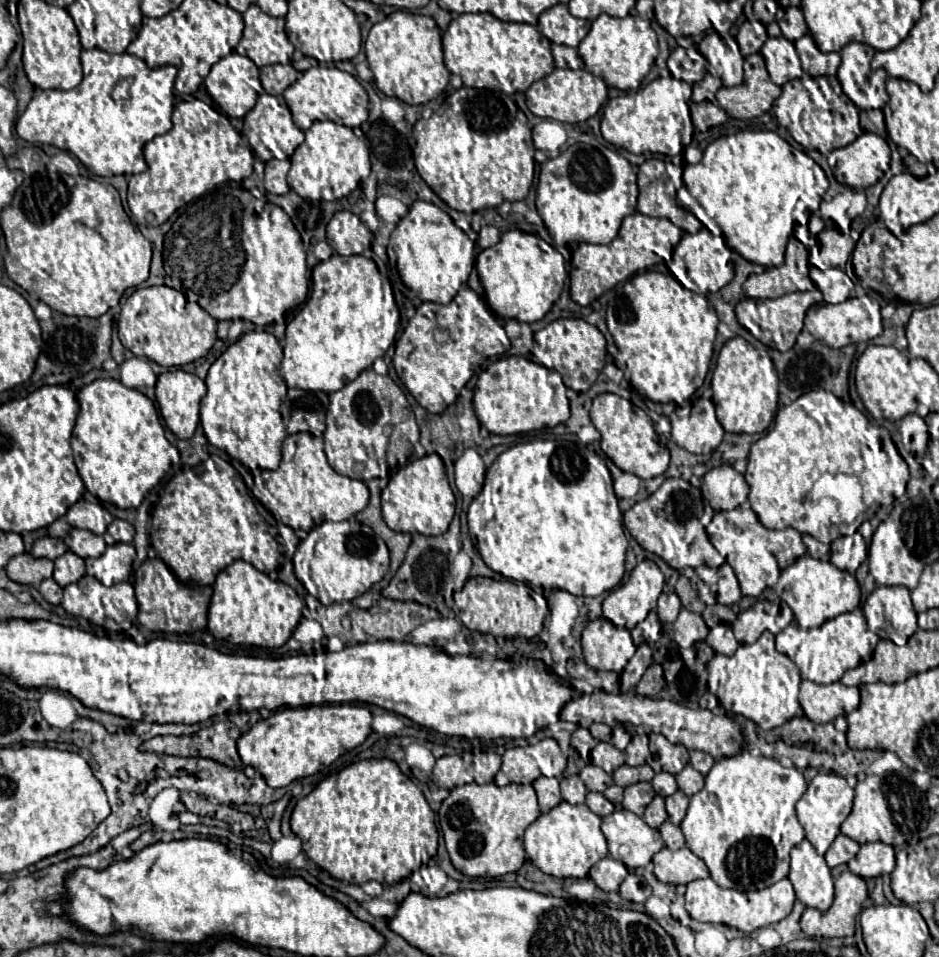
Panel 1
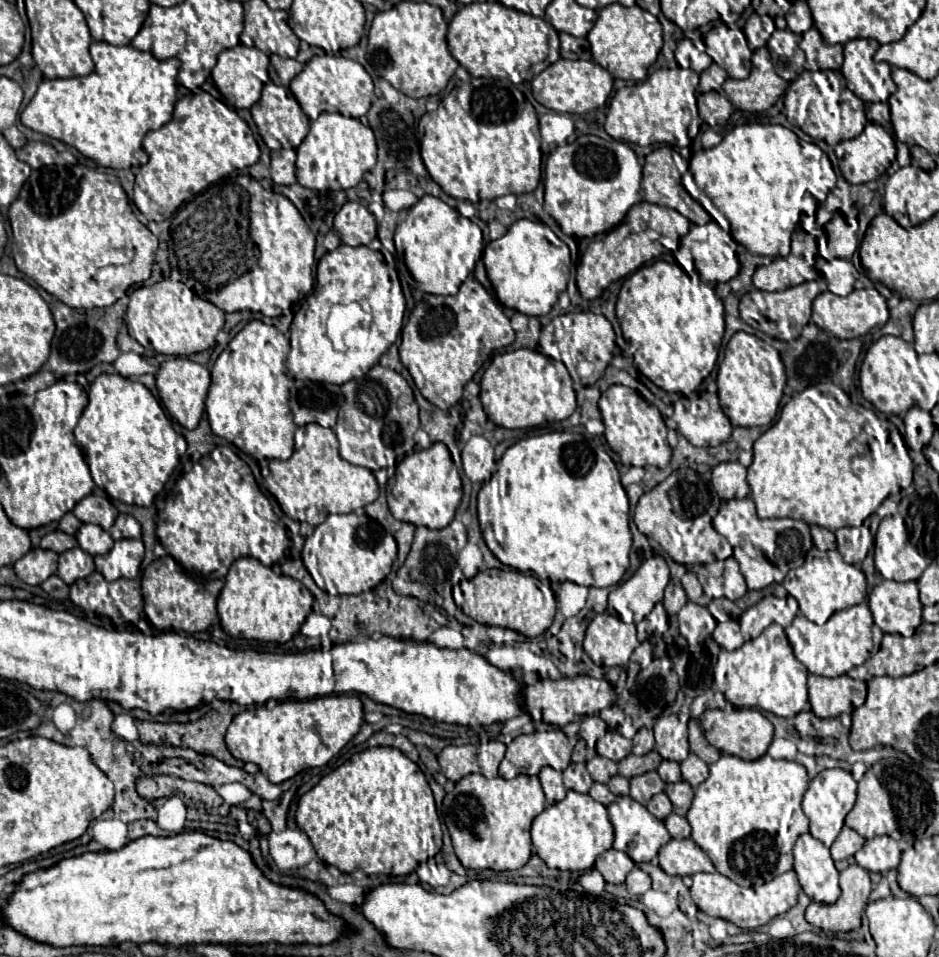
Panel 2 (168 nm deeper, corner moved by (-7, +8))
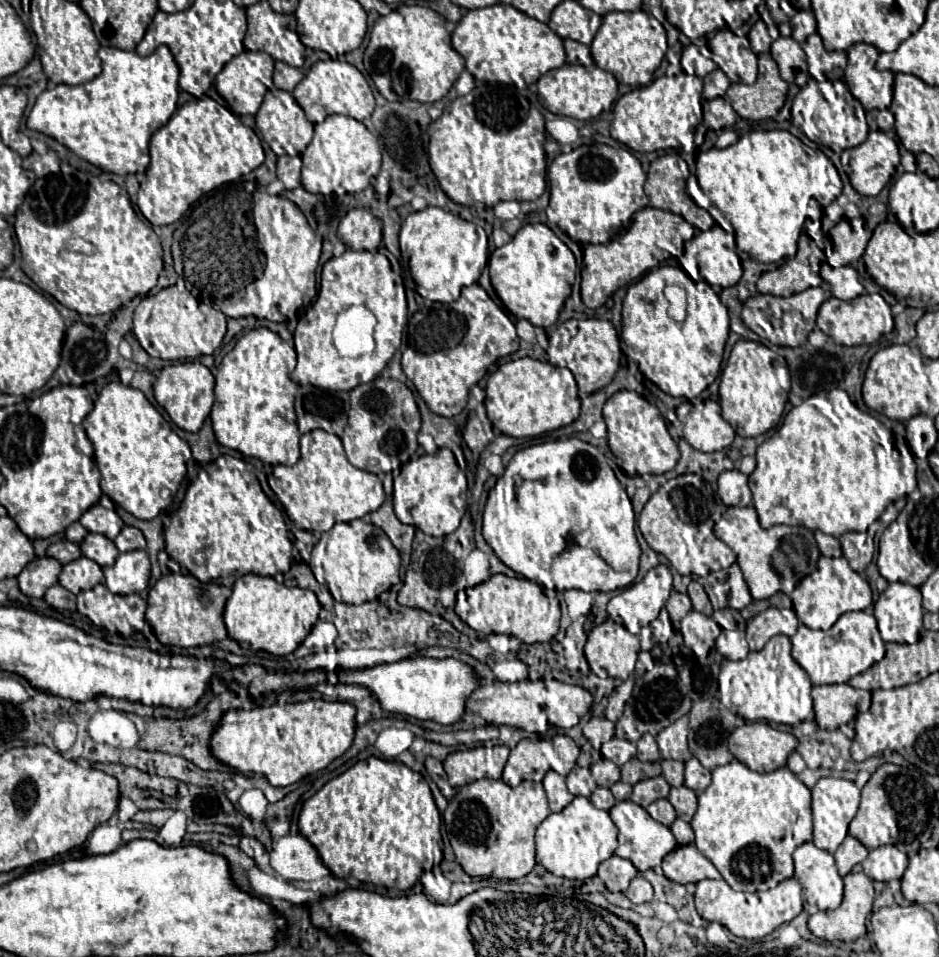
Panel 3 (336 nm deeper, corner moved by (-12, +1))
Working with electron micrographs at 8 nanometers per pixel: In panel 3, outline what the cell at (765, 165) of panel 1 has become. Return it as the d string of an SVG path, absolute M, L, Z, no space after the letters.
M786 130L750 131L729 148L711 148L707 152L700 152L695 171L686 181L687 193L694 202L707 210L726 232L734 234L737 248L747 252L757 262L793 258L805 220L821 220L823 209L842 193L842 188L841 177L833 162L821 150L805 146Z

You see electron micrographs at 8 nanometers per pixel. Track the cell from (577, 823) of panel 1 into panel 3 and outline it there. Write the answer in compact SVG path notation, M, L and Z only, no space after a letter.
M575 796L575 800L561 812L549 814L537 828L537 862L555 876L587 880L597 874L597 866L611 858L617 848L617 826L609 812L595 808L589 798Z

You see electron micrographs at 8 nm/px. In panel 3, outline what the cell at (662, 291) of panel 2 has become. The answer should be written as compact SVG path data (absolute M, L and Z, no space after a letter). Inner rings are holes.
M665 266L655 268L633 282L622 303L622 326L620 347L623 354L636 362L639 370L669 396L691 400L699 396L721 370L729 334L727 308L709 284L695 284L681 268L669 266L669 280ZM667 284L681 286L687 292L687 318L683 322L675 322L667 314L669 302L663 296Z

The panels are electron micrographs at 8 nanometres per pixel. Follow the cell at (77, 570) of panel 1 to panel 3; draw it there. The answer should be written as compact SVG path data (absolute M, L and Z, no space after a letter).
M85 556L65 564L59 576L59 584L73 594L79 594L81 590L89 590L101 582L103 582L101 566Z

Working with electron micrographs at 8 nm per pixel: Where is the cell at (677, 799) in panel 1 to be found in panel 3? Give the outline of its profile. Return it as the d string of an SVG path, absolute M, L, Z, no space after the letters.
M679 786L679 788L671 788L669 792L669 798L667 798L673 808L677 810L677 818L685 820L685 822L691 822L691 818L695 816L697 812L697 794L687 788L687 786Z

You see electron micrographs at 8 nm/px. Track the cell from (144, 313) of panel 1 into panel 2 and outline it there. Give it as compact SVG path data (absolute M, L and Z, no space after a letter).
M162 279L156 285L144 285L132 291L126 311L126 325L144 349L154 349L162 355L192 355L214 347L216 333L224 325L224 311L202 299L180 281Z

